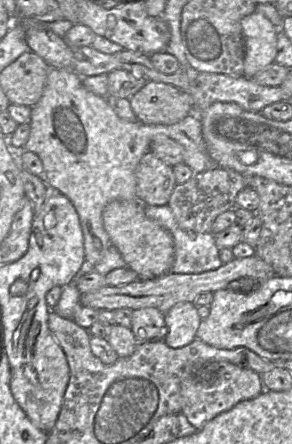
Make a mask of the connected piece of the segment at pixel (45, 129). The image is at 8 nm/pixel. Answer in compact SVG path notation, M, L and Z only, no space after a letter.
M50 68L40 100L31 107L30 134L23 150L35 153L42 161L45 183L52 191L66 196L74 205L84 238L85 261L97 264L111 247L110 238L104 229L102 212L114 200L136 200L135 170L141 158L150 151L152 139L159 134L178 142L183 148L183 163L195 173L217 167L202 136L200 115L190 113L181 121L171 124L144 124L121 119L107 103L107 100L86 89L82 78L72 69Z

